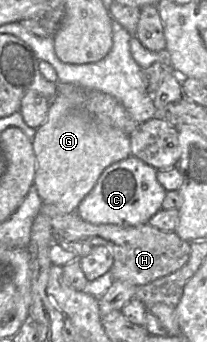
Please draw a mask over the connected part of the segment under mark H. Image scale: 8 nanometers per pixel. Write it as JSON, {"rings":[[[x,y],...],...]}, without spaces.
{"rings":[[[42,203],[40,212],[49,219],[53,233],[55,233],[60,241],[67,240],[70,242],[86,242],[91,246],[106,247],[114,259],[113,265],[109,271],[114,281],[128,282],[137,287],[143,286],[178,271],[189,260],[191,250],[190,242],[181,239],[174,231],[162,231],[148,223],[137,226],[90,224],[83,221],[76,212],[64,213],[55,205],[47,203]]]}

